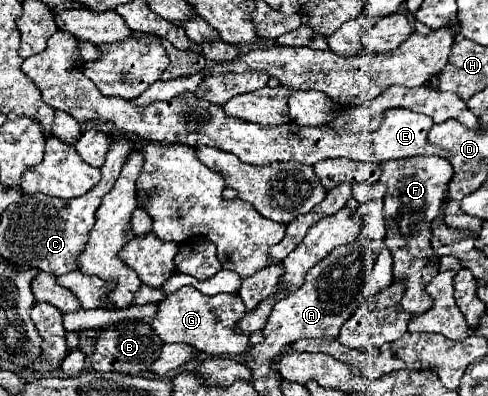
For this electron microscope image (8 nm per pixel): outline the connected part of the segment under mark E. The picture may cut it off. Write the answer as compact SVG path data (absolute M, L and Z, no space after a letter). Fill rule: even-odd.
M56 31L48 39L46 51L24 59L22 71L40 89L44 103L48 103L54 109L70 113L80 123L88 119L114 121L114 125L120 131L134 133L146 141L186 143L190 147L208 145L214 149L234 153L240 161L248 165L268 165L268 163L290 161L290 159L302 165L316 165L318 161L332 159L332 157L344 157L350 161L370 161L370 163L382 163L388 159L404 159L404 157L418 157L418 155L446 157L442 149L432 147L426 141L428 131L434 125L432 117L414 113L410 109L384 111L380 129L372 133L334 131L330 125L300 127L292 121L276 127L262 127L258 123L228 117L222 107L198 99L194 97L194 93L182 93L182 97L174 97L170 101L160 101L146 109L138 109L130 105L130 101L126 99L102 95L92 85L92 81L82 73L82 63L80 61L76 63L76 39L68 31Z

